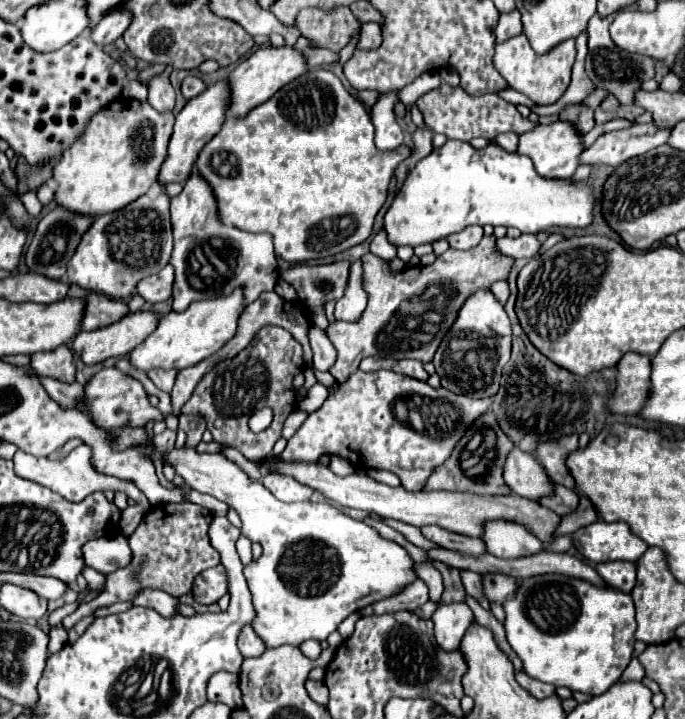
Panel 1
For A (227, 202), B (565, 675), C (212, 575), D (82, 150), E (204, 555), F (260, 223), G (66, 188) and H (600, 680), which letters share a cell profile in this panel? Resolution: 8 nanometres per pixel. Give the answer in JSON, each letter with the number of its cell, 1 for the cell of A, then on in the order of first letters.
{"A":1,"B":2,"C":3,"D":4,"E":5,"F":1,"G":4,"H":2}

